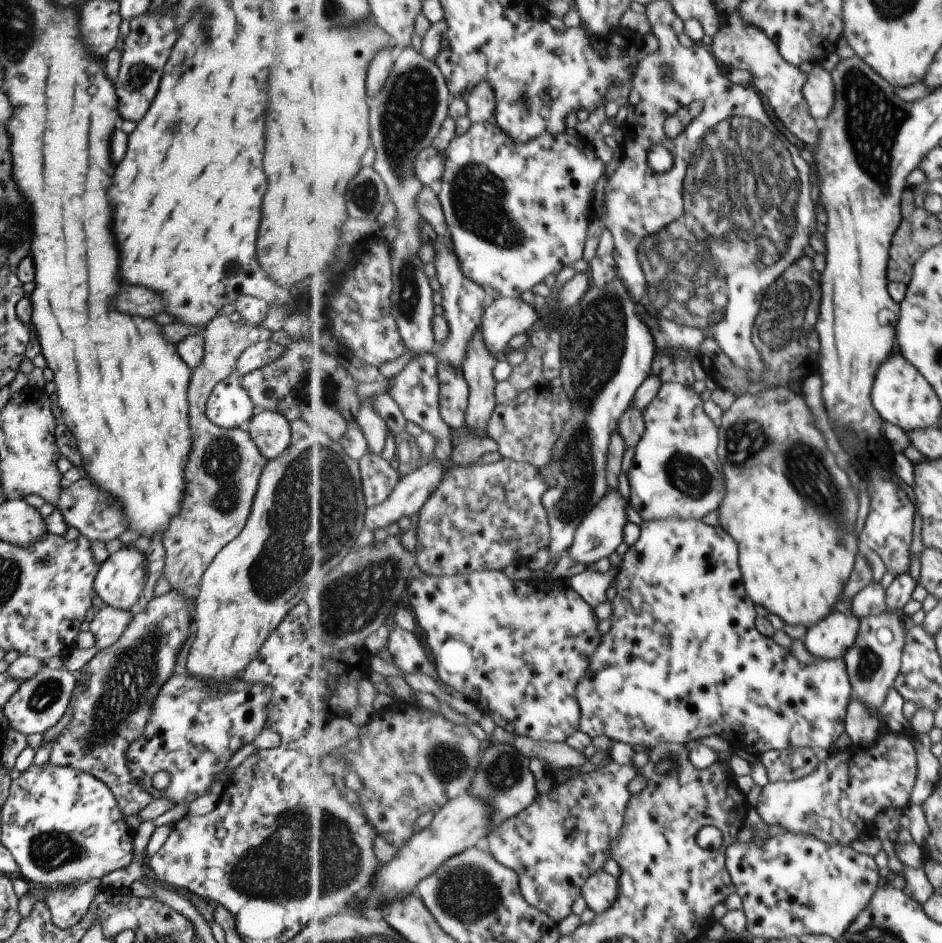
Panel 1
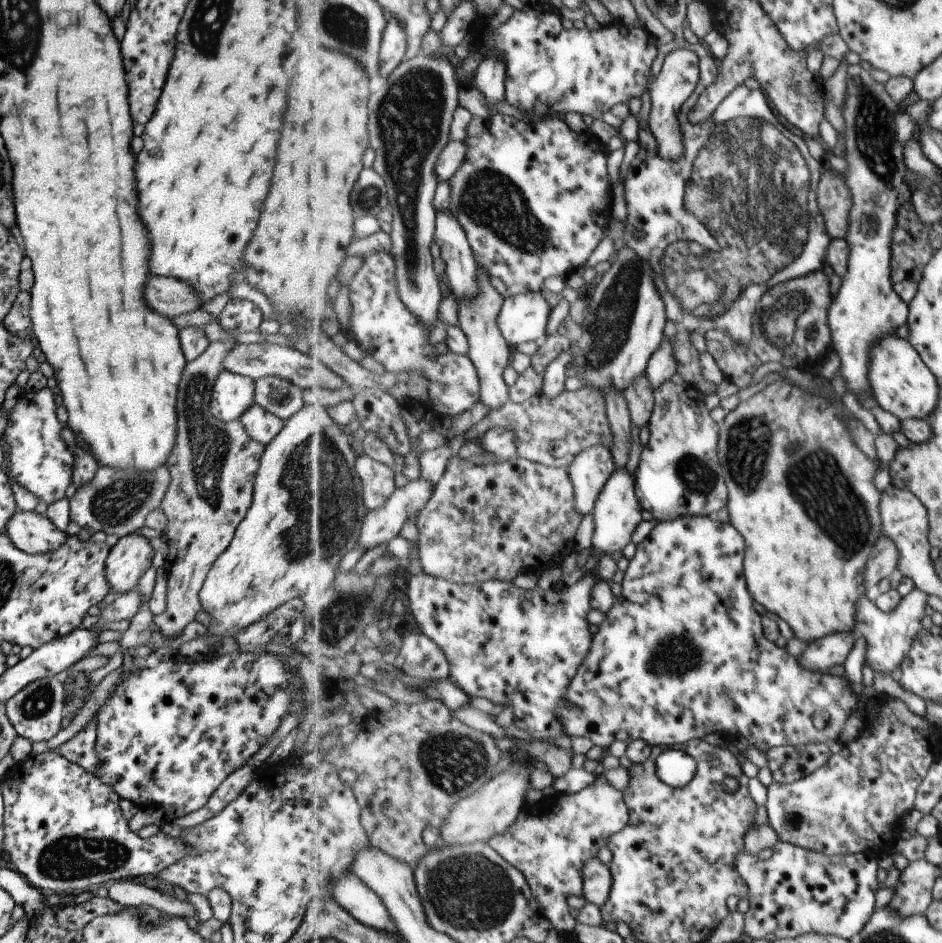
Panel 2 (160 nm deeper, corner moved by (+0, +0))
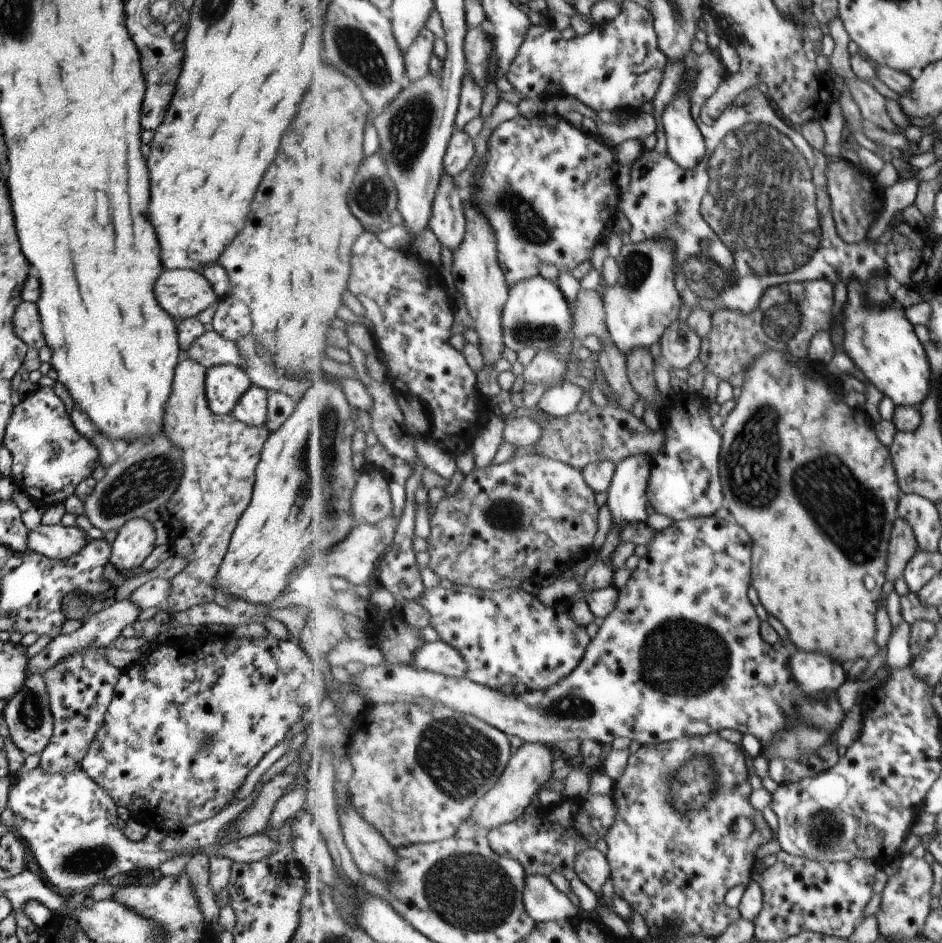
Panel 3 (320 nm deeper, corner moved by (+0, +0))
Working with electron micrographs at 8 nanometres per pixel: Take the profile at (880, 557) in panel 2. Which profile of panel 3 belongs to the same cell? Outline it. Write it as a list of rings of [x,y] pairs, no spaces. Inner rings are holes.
[[[901,516],[895,521],[888,550],[888,580],[898,580],[904,576],[909,561],[919,550],[914,528]]]

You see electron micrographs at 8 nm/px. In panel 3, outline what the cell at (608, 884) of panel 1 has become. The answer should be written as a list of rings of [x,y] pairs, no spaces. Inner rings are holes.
[[[597,846],[579,854],[574,865],[579,878],[597,894],[601,893],[605,882],[612,876],[610,860]]]

